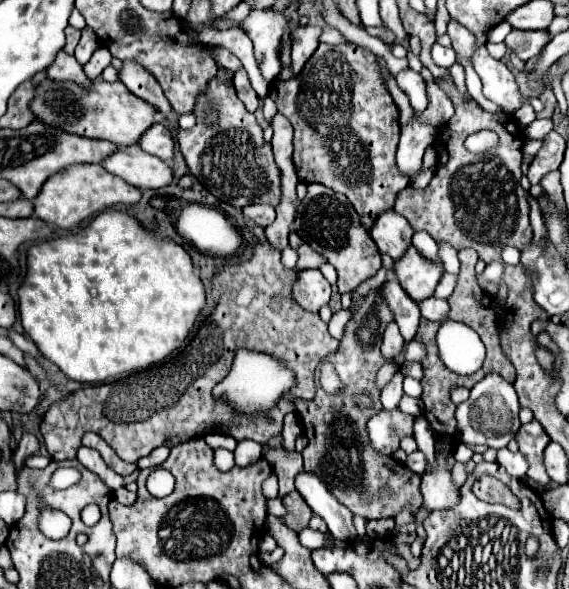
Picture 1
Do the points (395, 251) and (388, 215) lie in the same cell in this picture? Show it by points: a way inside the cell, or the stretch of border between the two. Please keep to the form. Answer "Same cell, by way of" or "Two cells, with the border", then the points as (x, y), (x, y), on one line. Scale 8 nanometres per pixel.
Same cell, by way of (392, 234)

